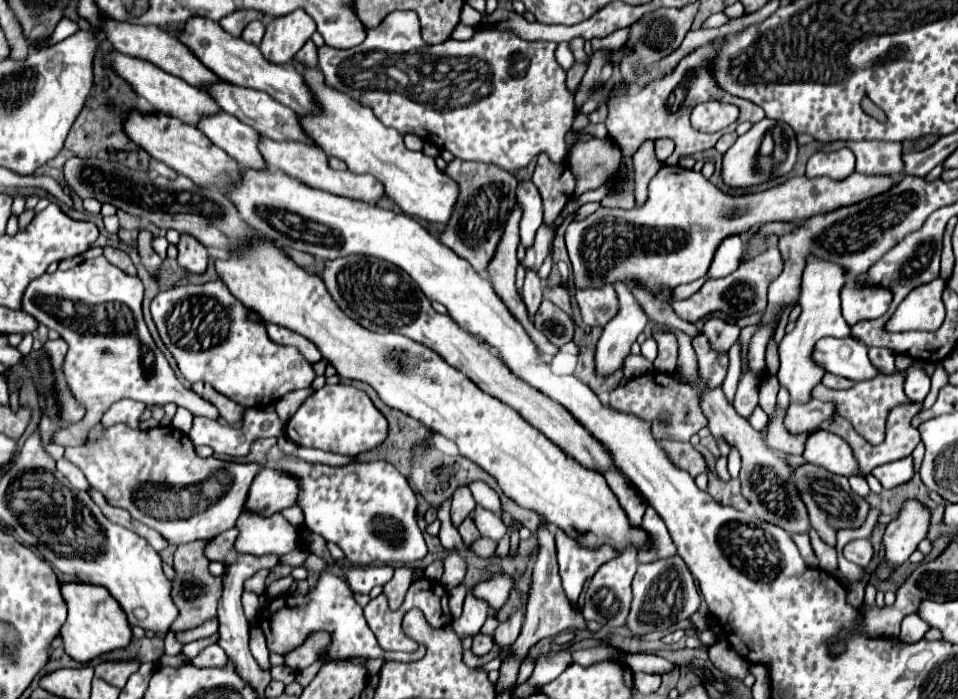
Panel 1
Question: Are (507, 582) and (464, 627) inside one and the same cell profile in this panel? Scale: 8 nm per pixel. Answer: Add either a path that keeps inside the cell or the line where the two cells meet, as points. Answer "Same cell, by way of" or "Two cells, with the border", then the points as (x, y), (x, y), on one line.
Two cells, with the border (471, 591), (477, 599), (482, 599), (483, 601), (485, 601), (485, 603), (488, 603), (490, 612)

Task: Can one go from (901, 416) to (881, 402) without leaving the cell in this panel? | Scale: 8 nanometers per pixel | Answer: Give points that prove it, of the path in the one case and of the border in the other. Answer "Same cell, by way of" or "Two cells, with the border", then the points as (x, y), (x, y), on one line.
Two cells, with the border (870, 443), (878, 445), (883, 442), (886, 435), (886, 420), (889, 416), (889, 411), (893, 407), (913, 402)

